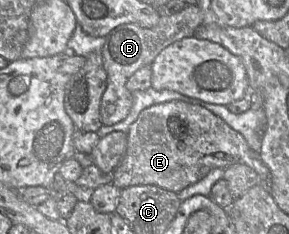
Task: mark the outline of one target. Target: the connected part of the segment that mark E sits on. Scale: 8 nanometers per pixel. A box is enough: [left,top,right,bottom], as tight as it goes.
[112,100,269,194]

